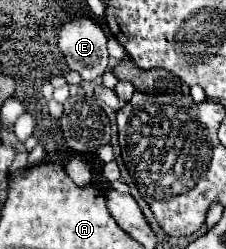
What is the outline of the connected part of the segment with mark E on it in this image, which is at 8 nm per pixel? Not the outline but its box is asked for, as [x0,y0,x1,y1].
[58,17,108,81]

